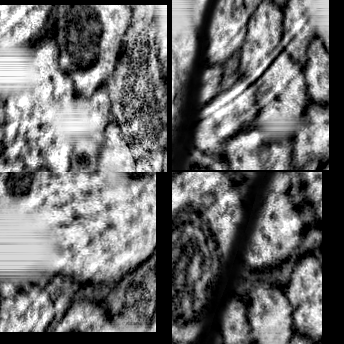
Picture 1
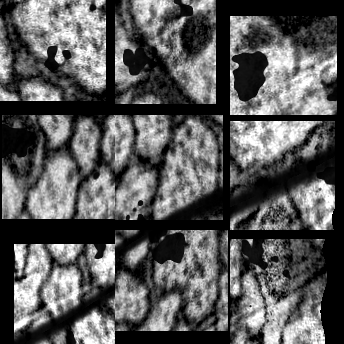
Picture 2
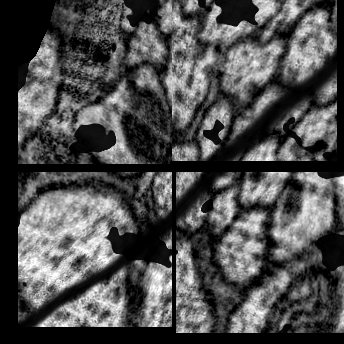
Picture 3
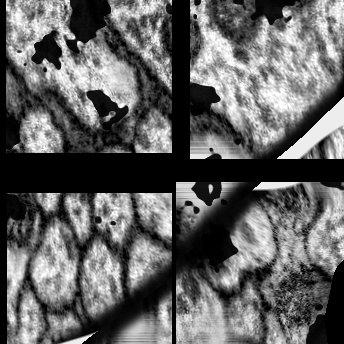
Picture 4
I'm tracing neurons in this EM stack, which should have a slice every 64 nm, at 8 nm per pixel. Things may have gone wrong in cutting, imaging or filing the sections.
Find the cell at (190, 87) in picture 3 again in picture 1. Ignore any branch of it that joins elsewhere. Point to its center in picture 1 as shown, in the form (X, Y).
(43, 104)

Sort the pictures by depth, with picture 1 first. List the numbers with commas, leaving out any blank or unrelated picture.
1, 3, 2, 4

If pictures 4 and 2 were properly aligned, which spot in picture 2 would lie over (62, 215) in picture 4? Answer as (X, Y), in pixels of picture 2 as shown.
(69, 142)

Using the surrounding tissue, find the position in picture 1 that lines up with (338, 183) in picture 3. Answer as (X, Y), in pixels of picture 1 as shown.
(188, 35)

